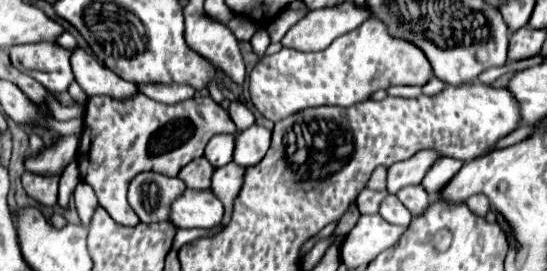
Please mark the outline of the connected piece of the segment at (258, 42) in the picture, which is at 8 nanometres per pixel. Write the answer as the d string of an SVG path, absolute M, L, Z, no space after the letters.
M258 30L252 37L250 43L254 53L256 53L258 57L262 58L266 52L266 49L270 45L270 38L267 30Z

